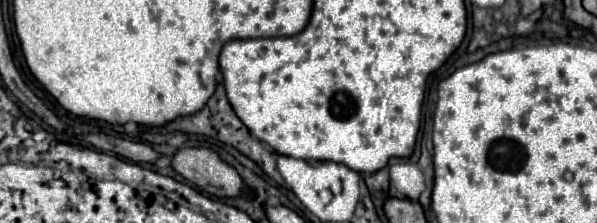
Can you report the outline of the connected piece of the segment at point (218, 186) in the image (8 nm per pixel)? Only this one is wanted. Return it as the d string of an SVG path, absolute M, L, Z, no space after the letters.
M185 147L173 155L171 167L187 181L215 197L241 195L241 177L237 171L205 147Z

